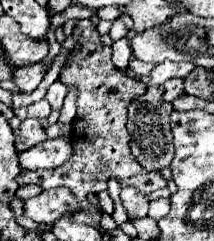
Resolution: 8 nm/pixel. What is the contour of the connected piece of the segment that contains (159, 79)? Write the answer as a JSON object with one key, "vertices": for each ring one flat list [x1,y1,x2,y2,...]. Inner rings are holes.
{"vertices":[[165,61,165,63,159,63,153,71,151,71,151,81,147,83,147,87,159,87,163,85,167,79,173,79,173,77,181,77,185,79,191,71,193,71,193,63,173,63,173,61]]}

